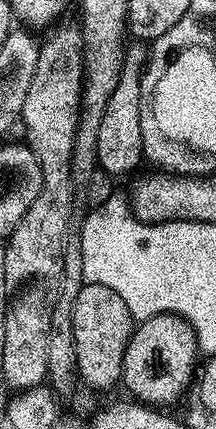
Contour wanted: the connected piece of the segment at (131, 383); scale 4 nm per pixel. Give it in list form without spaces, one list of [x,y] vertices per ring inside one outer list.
[[[171,312],[142,321],[131,333],[129,346],[125,346],[122,387],[127,387],[138,401],[149,406],[167,406],[192,383],[197,372],[195,356],[200,355],[195,331],[187,320]]]

